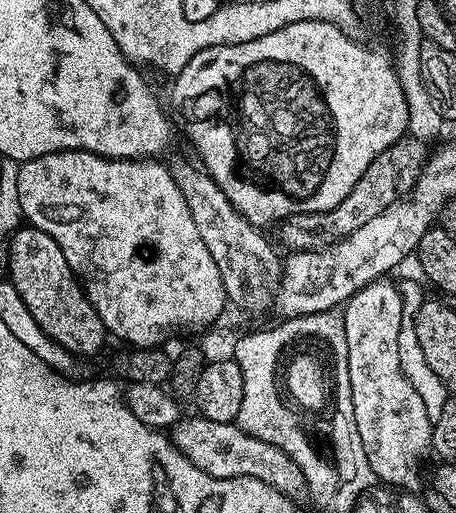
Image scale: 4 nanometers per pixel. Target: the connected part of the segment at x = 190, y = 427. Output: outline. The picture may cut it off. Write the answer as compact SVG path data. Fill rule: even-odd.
M194 415L187 421L178 420L172 426L171 440L180 449L182 454L196 461L200 469L210 473L215 477L233 477L233 469L237 469L237 477L245 477L245 469L253 469L257 473L254 481L260 477L265 477L263 483L269 484L270 481L277 481L281 485L278 494L282 494L285 489L293 489L293 481L297 481L298 469L293 469L293 460L285 454L281 457L284 450L273 453L272 445L268 441L261 445L263 438L256 436L255 440L249 441L252 434L248 433L241 437L241 429L236 423L215 423L211 419Z

